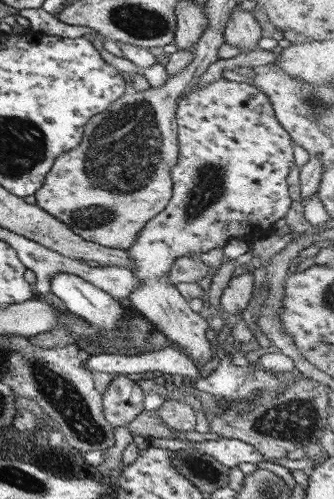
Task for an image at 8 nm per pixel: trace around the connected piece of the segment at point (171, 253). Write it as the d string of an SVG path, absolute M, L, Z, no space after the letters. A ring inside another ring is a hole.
M220 78L192 92L190 90L177 103L175 122L177 160L170 171L170 199L160 213L146 221L133 244L125 249L133 263L131 272L139 279L139 284L129 293L128 299L141 315L158 327L157 331L178 344L182 353L196 363L196 367L202 367L214 355L204 336L208 321L201 318L198 311L194 312L191 304L175 291L165 276L167 270L177 257L190 252L199 255L214 247L224 247L233 237L252 242L274 233L273 223L283 217L292 201L286 188L286 176L295 165L291 139L277 122L269 99L258 88L246 83Z

